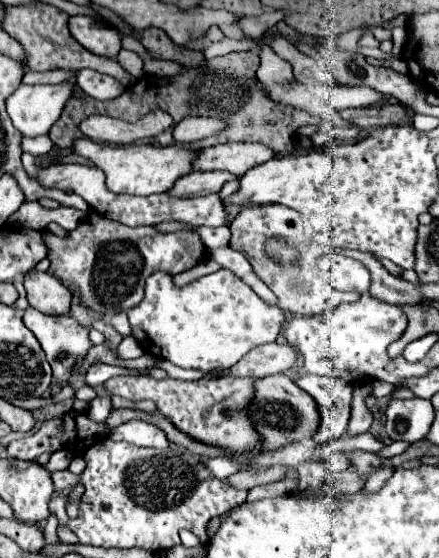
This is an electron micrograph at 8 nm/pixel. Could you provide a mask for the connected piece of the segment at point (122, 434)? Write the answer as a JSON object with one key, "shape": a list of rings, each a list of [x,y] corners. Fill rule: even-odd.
{"shape":[[[129,420],[113,430],[115,442],[129,442],[139,448],[169,448],[169,438],[159,426],[145,420]]]}

